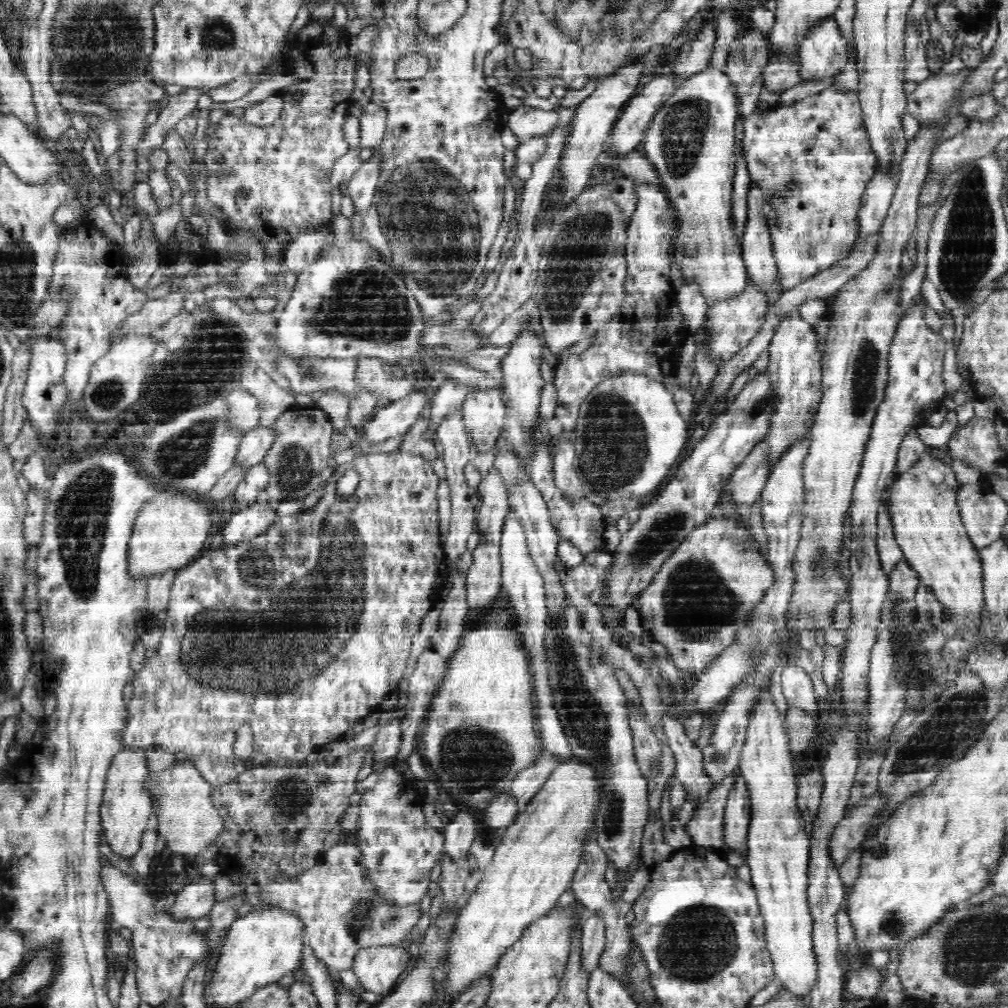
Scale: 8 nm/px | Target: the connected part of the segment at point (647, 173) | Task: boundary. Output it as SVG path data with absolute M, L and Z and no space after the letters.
M643 149L631 152L617 162L618 175L632 178L638 183L656 187L667 196L665 184L657 173L655 164L646 156Z

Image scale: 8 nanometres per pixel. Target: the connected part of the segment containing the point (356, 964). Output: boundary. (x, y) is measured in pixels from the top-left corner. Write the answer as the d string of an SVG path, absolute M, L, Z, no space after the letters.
M400 944L373 945L359 949L352 964L351 970L364 990L385 997L411 969L413 958Z

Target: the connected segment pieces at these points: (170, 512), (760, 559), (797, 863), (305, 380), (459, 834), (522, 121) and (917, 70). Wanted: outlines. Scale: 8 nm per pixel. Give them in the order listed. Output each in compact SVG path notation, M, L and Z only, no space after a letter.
M162 492L146 502L145 506L138 512L132 524L132 534L128 542L127 574L131 580L148 580L166 573L170 570L178 570L191 563L196 554L205 548L208 540L208 530L211 527L211 509L204 501L188 498L187 496L174 496Z
M737 512L734 516L712 516L704 524L697 526L688 537L682 541L682 544L672 553L672 558L666 560L666 563L661 567L661 570L656 574L654 582L648 586L644 593L638 597L636 605L641 610L642 626L644 630L650 632L650 636L655 638L657 642L668 647L669 656L673 660L678 669L684 669L697 675L705 670L705 668L715 659L718 654L722 654L722 650L726 650L726 646L730 646L731 640L734 638L735 629L751 618L751 614L755 606L762 600L767 590L778 582L778 576L774 573L774 567L770 565L770 561L762 556L760 545L754 539L754 533L748 524L748 517L744 517Z
M768 690L761 696L758 708L756 708L756 716L750 721L748 730L739 767L741 777L749 788L752 809L747 854L747 863L751 870L751 886L756 891L757 904L763 917L765 940L773 964L775 982L780 988L795 997L808 998L814 990L814 984L818 982L818 955L814 951L816 919L812 917L810 900L807 895L811 846L810 828L809 822L803 818L797 805L797 779L792 767L794 761L790 756L787 733Z
M282 357L277 370L289 379L296 394L335 389L342 395L354 395L360 389L354 385L354 358L314 358L286 359Z
M460 809L441 833L443 852L448 854L448 858L458 864L466 862L466 856L471 853L472 842L476 836L474 818L468 809Z
M528 104L509 112L508 125L518 140L551 133L560 124L561 116L553 110L542 110Z
M909 24L906 30L905 62L904 70L902 70L904 83L923 82L932 73L926 64L926 53L924 53L926 49L922 44L921 32L918 30L918 26Z

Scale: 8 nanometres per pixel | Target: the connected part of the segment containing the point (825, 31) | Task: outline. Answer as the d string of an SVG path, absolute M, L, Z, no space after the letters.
M830 18L801 42L798 79L803 83L833 77L848 61L848 41Z

